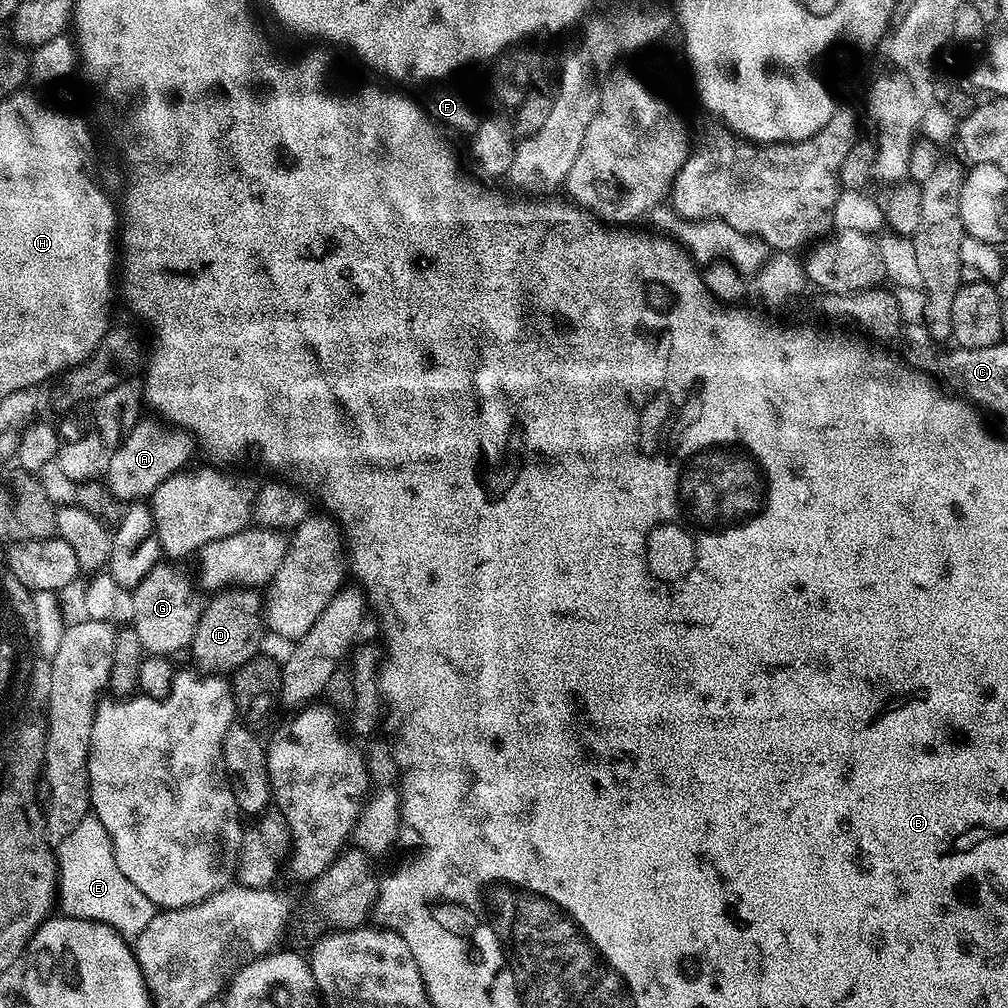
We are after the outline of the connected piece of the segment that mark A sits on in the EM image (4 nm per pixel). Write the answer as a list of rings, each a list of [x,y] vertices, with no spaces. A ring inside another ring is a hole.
[[[141,419],[139,424],[134,425],[108,457],[108,488],[123,502],[140,502],[151,497],[152,491],[162,486],[166,478],[189,467],[188,459],[192,456],[192,448],[194,449],[193,437],[183,430],[165,426],[159,419],[151,419]]]

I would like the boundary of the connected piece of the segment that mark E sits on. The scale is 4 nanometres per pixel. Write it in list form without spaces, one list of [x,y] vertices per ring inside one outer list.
[[[95,814],[82,818],[70,836],[58,845],[58,908],[63,915],[76,920],[109,924],[125,938],[140,936],[152,921],[153,904],[122,874],[114,858],[110,834]]]

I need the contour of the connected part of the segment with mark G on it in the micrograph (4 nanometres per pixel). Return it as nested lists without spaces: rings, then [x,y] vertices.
[[[161,562],[153,566],[150,574],[138,582],[138,586],[131,589],[134,604],[134,614],[130,626],[138,634],[143,651],[149,656],[175,657],[175,652],[180,652],[191,645],[194,630],[198,626],[198,618],[202,607],[202,600],[196,597],[196,592],[184,581],[184,576],[175,568],[175,563]]]

